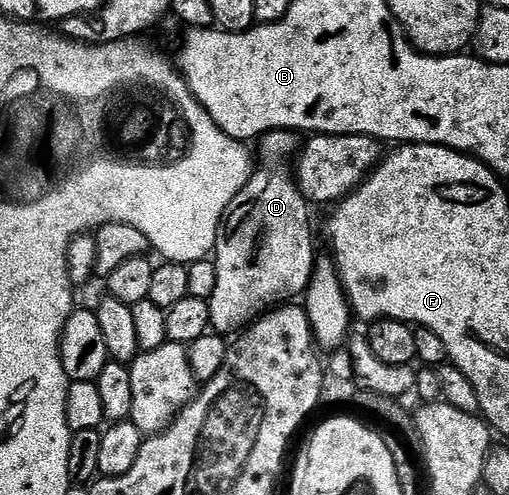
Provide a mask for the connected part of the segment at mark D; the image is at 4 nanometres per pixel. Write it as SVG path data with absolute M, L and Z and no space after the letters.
M287 128L266 132L260 137L260 144L261 160L269 168L261 168L258 172L256 169L250 175L247 186L243 186L243 190L239 190L239 194L235 194L235 198L229 203L229 210L220 232L217 233L215 294L208 301L211 310L209 322L212 331L217 334L240 333L262 314L286 302L296 301L309 287L309 280L313 276L315 251L313 252L313 228L309 225L311 205L297 189L296 179L281 169L289 159L290 163L298 155L298 133Z

